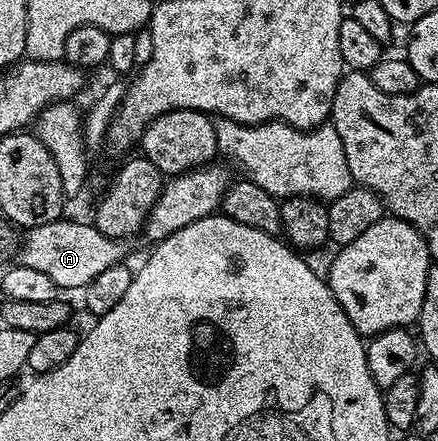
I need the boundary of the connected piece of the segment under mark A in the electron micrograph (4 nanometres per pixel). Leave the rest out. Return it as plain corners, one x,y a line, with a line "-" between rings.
61,218
27,229
18,248
18,263
48,275
50,282
54,282
57,289
83,290
90,282
94,282
94,278
98,278
98,274
102,274
102,270
110,270
110,266
125,259
126,244
124,240
111,240
109,236
102,234
97,230
95,223
79,224
76,220
68,219

